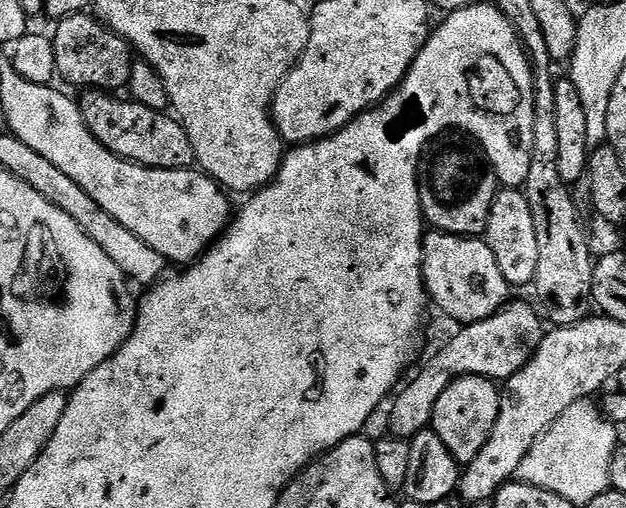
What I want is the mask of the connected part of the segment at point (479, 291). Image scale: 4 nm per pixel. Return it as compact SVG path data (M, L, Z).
M435 230L429 231L424 237L424 287L427 288L428 294L433 305L436 304L449 316L452 320L457 320L457 325L463 326L473 324L474 322L482 322L486 318L490 318L493 314L500 311L509 303L510 286L506 282L506 278L502 278L502 270L498 270L498 261L494 259L494 253L490 251L490 246L483 240L474 236L447 236L445 232Z

